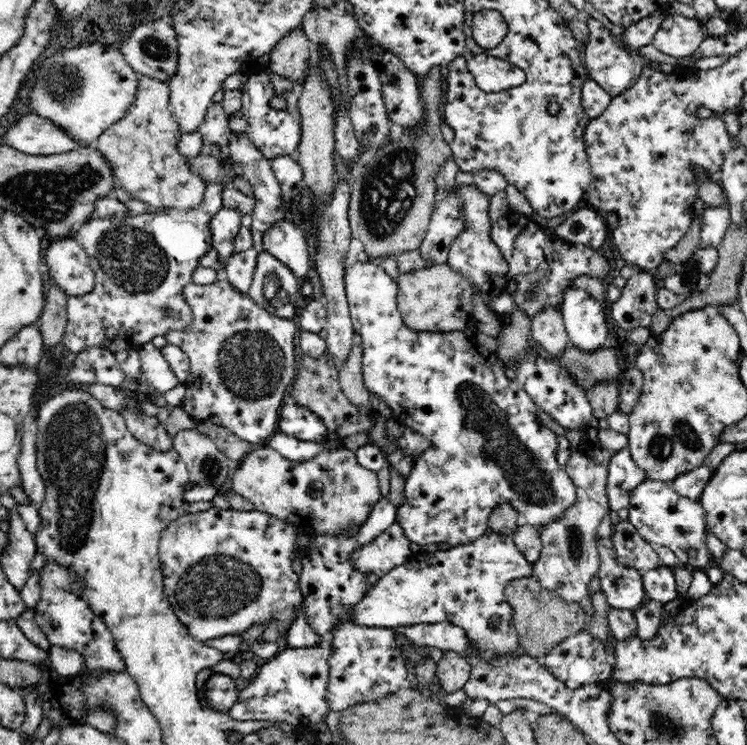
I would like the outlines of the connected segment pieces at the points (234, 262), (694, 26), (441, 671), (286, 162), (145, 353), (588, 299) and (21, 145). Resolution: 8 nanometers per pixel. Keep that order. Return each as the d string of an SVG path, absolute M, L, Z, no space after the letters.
M253 248L244 252L233 252L224 264L227 279L241 292L249 292L256 270L257 256L258 253Z
M668 11L651 44L662 54L677 59L694 54L707 37L702 21L684 18Z
M456 651L443 652L437 663L436 679L447 694L462 690L470 675L471 666L466 656Z
M276 156L270 159L271 170L280 183L282 196L291 201L296 196L301 196L304 188L304 176L300 165L290 156Z
M152 342L138 348L138 356L143 373L143 380L158 393L166 393L179 386L175 371L170 367L162 351Z
M584 289L566 290L560 310L569 344L584 351L603 347L608 334L604 304Z
M24 115L6 134L6 142L26 155L51 155L79 148L58 126L38 115Z

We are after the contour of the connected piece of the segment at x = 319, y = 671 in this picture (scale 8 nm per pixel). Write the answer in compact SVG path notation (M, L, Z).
M323 637L318 646L312 648L287 647L271 659L260 662L260 666L246 687L239 691L229 715L234 720L271 720L292 724L296 727L313 727L325 722L330 707L326 704L328 676L327 657L331 654L330 638Z

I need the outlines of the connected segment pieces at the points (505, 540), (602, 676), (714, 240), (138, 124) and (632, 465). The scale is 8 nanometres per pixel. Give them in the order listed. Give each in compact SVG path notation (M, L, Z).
M488 528L480 537L474 541L450 547L444 554L438 549L434 554L426 554L421 550L412 560L392 568L388 574L384 574L364 594L364 598L354 605L354 621L370 627L395 628L395 626L410 626L413 624L434 624L448 621L465 630L470 651L479 654L482 660L494 660L504 654L514 656L523 654L519 644L518 633L512 621L512 605L506 601L504 590L512 580L530 577L531 563L520 552L514 542L513 535L496 533Z
M580 631L574 635L566 636L555 648L552 648L545 656L543 666L550 671L550 674L554 675L554 678L562 682L563 686L571 689L580 688L585 684L608 681L613 671L606 653L604 642L589 632Z
M706 205L700 214L702 218L700 248L717 248L724 238L731 222L731 214L725 205Z
M138 74L138 84L135 85L135 94L131 104L127 106L123 116L106 128L94 143L95 150L102 155L112 171L113 184L123 186L131 194L131 198L139 198L153 210L176 209L190 211L205 199L207 183L201 174L193 172L190 167L190 157L182 156L176 150L176 143L181 135L180 124L174 119L169 108L170 89L168 82L158 80L144 74Z
M628 447L612 453L608 476L607 498L612 514L628 508L630 492L647 479L645 470L633 461Z

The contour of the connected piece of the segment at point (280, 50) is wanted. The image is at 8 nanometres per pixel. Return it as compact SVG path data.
M300 27L272 49L268 70L289 80L302 80L304 84L312 53L313 46Z

